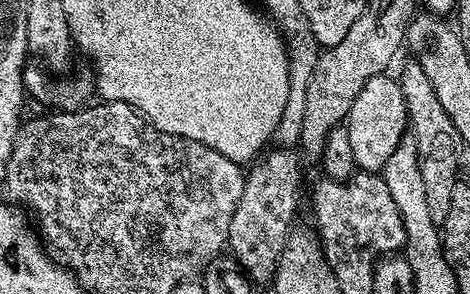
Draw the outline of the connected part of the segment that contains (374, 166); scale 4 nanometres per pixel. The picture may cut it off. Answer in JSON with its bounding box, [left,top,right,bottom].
[344,73,409,172]

